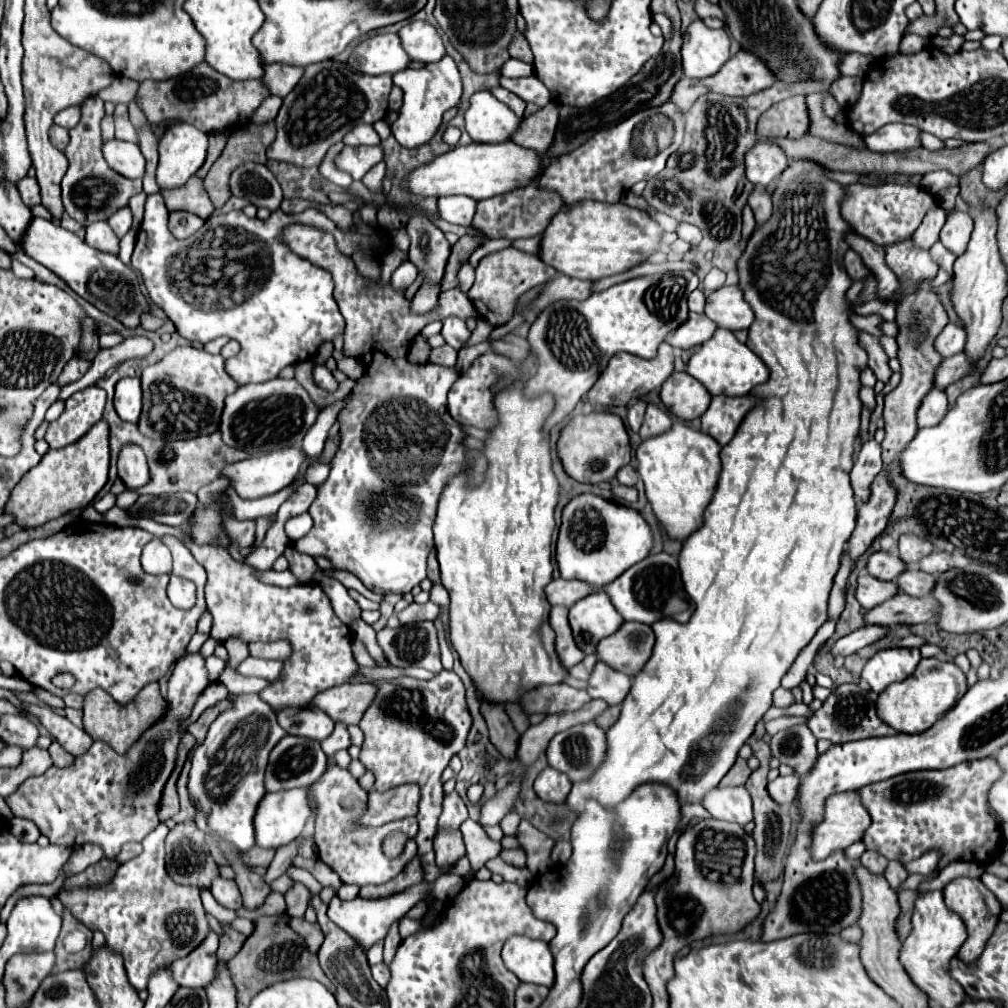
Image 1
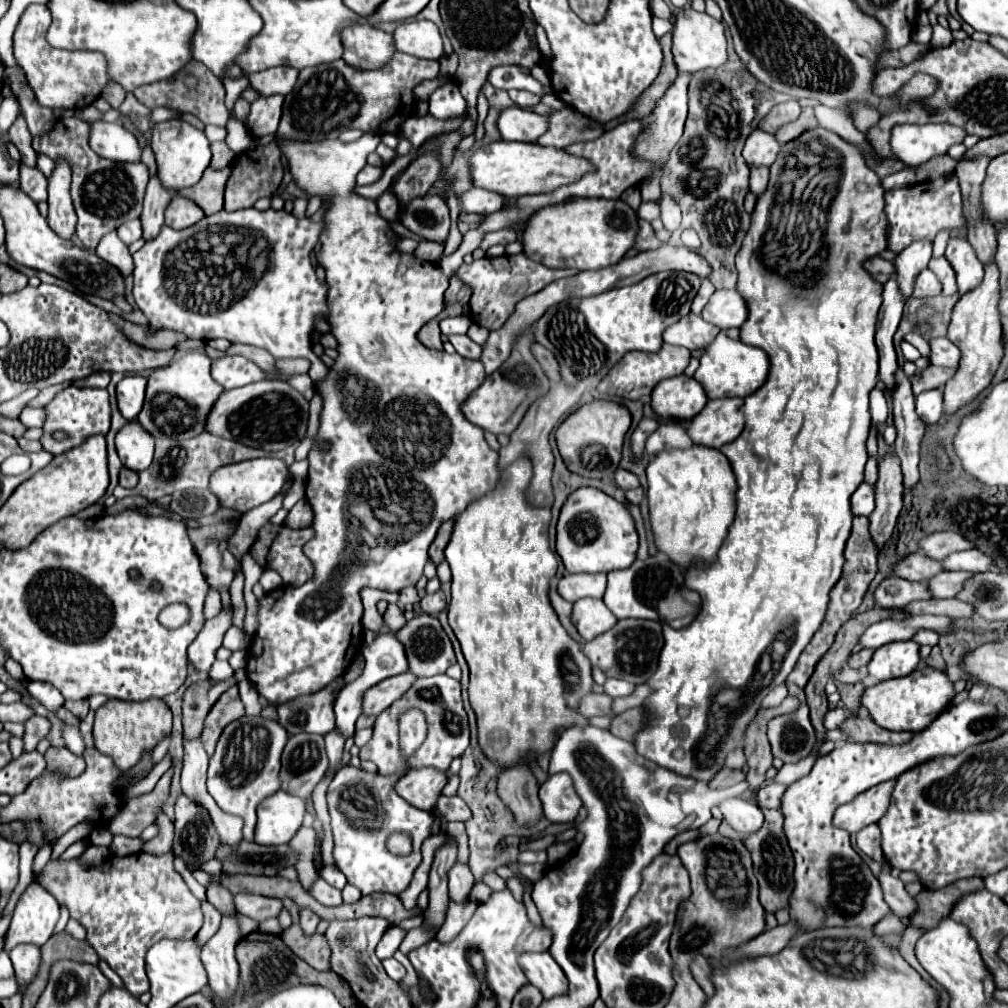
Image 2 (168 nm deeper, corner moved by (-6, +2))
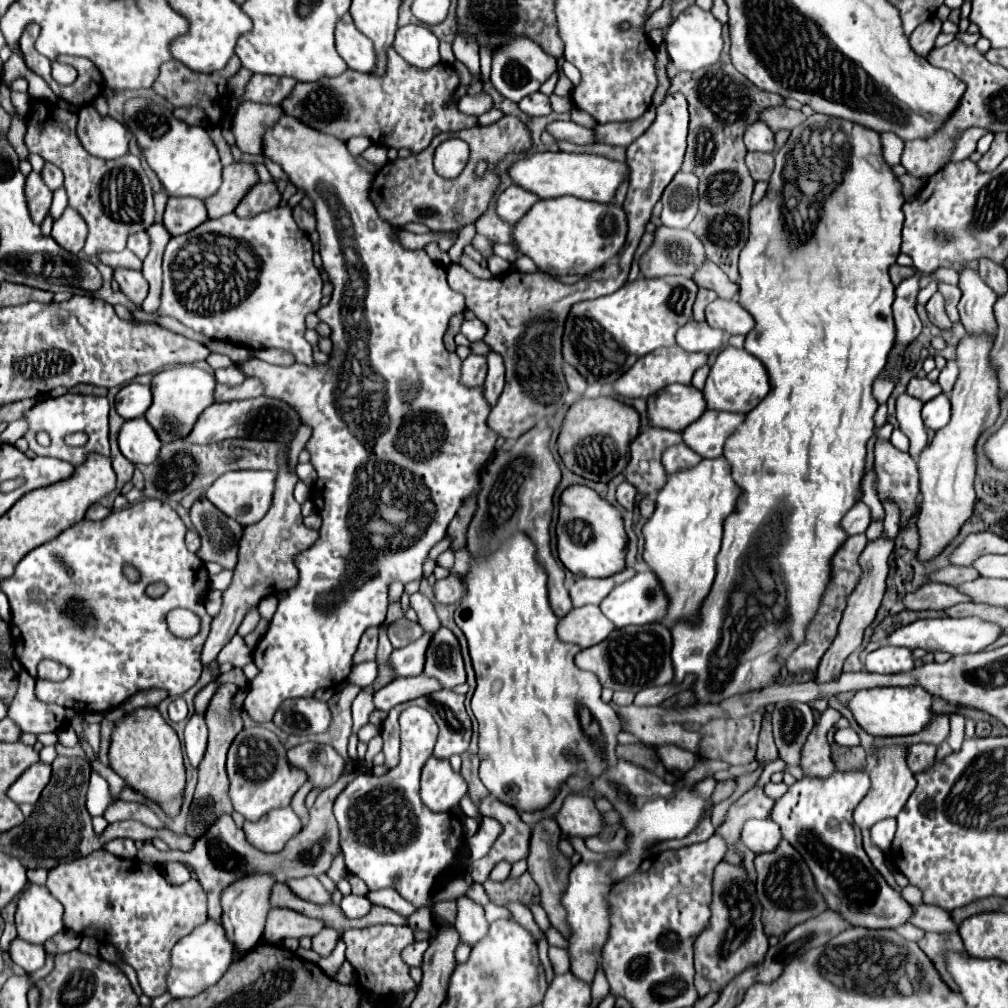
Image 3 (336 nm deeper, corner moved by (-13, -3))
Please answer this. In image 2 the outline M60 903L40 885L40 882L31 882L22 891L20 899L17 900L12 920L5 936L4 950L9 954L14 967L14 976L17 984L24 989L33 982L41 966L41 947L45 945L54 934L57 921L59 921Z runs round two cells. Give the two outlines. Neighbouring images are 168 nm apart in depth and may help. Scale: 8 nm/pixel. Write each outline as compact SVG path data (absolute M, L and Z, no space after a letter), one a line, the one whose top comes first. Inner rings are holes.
M31 882L17 900L12 920L5 936L4 950L11 950L19 944L45 945L54 934L59 921L60 903L40 885Z
M19 944L8 953L17 984L24 989L33 982L41 966L41 949L37 945Z

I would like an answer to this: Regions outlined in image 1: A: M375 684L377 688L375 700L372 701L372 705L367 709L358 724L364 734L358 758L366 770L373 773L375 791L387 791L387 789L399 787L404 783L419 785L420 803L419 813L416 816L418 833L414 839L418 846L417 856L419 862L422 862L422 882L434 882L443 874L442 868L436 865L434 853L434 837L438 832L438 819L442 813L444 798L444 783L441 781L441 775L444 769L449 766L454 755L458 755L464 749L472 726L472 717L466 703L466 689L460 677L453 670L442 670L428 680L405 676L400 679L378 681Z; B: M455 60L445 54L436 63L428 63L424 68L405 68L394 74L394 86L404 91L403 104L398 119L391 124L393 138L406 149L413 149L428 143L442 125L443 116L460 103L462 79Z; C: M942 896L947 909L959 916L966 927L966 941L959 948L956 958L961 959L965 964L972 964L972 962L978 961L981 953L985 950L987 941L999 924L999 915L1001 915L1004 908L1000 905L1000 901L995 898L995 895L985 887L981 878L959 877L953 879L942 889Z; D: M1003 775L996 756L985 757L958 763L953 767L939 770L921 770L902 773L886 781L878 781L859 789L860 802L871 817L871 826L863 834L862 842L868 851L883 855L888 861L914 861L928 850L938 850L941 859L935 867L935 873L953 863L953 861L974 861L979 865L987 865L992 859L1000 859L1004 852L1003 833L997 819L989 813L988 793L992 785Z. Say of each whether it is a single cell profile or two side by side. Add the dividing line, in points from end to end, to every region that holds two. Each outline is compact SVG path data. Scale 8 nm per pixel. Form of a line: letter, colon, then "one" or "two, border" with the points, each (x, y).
A: one
B: one
C: one
D: one

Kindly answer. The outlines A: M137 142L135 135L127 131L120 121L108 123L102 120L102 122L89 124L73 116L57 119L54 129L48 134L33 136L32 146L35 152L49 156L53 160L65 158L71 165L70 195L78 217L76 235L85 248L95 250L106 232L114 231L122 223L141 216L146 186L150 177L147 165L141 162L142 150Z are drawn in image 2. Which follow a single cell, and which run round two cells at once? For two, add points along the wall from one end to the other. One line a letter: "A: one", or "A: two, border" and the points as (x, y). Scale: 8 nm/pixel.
A: two, border (91, 124), (88, 145), (96, 154), (118, 162), (140, 162)

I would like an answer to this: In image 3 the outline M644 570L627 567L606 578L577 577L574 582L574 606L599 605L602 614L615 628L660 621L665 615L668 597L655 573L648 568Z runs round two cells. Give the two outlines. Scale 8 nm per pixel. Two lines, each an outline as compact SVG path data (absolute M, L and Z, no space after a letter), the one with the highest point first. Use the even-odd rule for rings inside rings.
M627 567L606 578L577 577L574 582L574 606L599 605L619 584L637 575L638 568Z
M644 568L644 570L645 572L642 572L641 569L638 569L636 576L614 587L599 604L600 611L614 624L615 628L651 624L651 622L660 621L665 615L668 597L656 579L655 573L652 573L648 568Z

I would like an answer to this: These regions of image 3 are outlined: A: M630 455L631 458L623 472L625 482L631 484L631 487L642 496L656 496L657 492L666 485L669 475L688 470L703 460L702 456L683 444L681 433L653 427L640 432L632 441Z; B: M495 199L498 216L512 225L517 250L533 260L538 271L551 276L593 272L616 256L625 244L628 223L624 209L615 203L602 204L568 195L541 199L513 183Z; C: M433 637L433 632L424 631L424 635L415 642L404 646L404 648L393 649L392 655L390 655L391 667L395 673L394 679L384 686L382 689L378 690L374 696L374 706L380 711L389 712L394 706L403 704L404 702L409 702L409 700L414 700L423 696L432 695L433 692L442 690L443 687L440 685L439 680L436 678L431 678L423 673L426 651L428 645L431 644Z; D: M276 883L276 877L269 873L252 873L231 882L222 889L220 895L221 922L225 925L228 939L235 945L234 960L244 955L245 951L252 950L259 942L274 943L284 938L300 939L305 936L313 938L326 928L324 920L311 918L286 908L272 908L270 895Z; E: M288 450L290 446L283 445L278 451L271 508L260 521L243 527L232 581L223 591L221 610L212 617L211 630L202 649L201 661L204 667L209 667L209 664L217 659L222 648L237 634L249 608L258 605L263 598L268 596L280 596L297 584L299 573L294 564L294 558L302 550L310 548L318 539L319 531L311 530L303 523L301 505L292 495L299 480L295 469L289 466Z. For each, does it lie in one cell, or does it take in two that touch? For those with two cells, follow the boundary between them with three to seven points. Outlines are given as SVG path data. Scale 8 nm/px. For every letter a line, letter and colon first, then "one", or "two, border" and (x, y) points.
A: two, border (682, 443), (672, 445), (662, 453), (661, 463), (669, 474)
B: two, border (541, 199), (526, 213), (512, 225)
C: two, border (422, 673), (408, 676), (395, 677)
D: two, border (272, 908), (267, 913), (260, 937), (261, 941)
E: one

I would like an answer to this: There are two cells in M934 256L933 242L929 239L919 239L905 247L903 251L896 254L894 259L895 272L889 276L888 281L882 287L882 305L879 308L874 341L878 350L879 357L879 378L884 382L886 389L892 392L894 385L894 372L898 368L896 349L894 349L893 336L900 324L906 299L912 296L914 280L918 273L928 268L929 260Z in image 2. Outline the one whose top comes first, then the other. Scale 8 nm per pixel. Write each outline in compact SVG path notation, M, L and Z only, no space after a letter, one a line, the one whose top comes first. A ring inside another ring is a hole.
M929 239L914 241L896 254L894 270L898 273L898 284L906 299L912 296L915 277L923 269L928 268L932 256L933 242Z
M895 271L882 287L882 305L878 311L874 335L879 357L879 378L889 392L892 392L894 372L898 368L893 336L900 324L905 301L905 295L898 284L898 273Z

